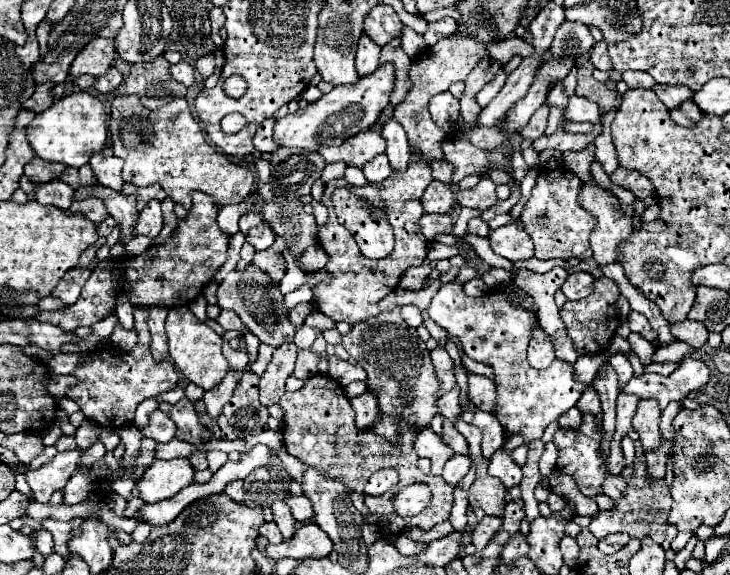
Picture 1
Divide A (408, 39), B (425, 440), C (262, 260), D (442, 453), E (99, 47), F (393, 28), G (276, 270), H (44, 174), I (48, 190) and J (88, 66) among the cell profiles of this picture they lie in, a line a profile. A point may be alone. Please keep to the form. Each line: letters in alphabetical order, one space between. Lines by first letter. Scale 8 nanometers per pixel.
A
B D
C G
E J
F
H
I

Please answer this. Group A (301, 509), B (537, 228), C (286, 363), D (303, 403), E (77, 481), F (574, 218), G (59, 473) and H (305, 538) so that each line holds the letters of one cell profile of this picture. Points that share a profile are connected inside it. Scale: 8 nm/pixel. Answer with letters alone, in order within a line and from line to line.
A
B F
C
D
E
G
H

